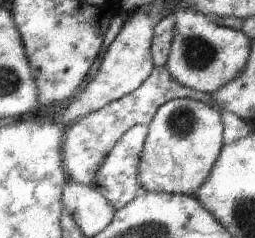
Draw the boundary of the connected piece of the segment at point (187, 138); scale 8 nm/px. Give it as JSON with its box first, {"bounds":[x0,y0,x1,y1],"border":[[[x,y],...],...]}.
{"bounds":[138,98,224,194],"border":[[[191,98],[172,99],[158,107],[144,141],[138,182],[144,192],[165,192],[170,194],[196,194],[214,168],[224,144],[221,113],[205,102]]]}

